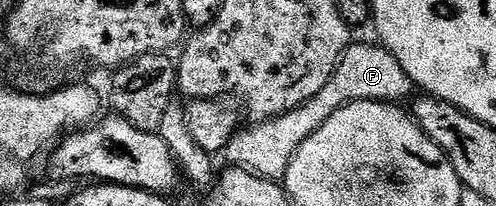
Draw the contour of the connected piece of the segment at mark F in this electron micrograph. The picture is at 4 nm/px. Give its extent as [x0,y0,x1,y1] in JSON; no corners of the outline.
[221,42,413,179]

